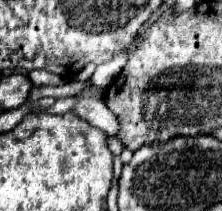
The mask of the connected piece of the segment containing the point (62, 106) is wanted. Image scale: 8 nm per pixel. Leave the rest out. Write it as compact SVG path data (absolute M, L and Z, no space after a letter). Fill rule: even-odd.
M61 98L61 100L57 100L51 108L47 108L47 110L43 110L43 108L39 108L37 112L49 112L49 114L65 114L65 112L69 112L71 108L73 108L73 104L77 102L77 98Z

